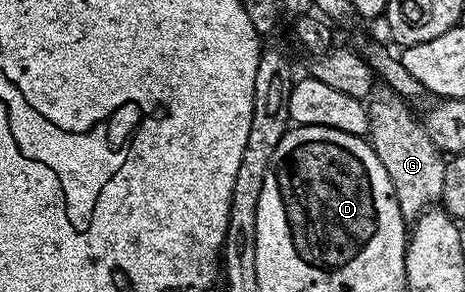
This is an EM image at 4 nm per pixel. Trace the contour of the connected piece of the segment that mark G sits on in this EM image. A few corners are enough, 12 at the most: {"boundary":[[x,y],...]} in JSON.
{"boundary":[[394,89],[366,100],[405,221],[440,203],[445,156]]}

